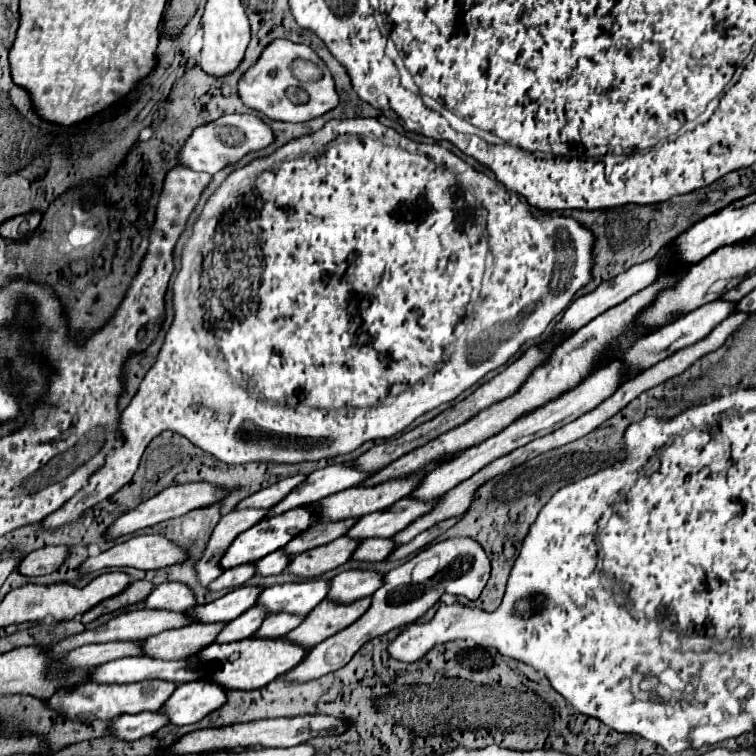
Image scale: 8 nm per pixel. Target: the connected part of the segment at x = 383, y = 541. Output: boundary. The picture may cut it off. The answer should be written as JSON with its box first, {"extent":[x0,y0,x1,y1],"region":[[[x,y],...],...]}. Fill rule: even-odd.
{"extent":[352,538,396,562],"region":[[[376,538],[376,540],[364,540],[358,550],[354,552],[352,560],[360,562],[380,562],[386,560],[396,550],[396,544],[392,544],[392,538]]]}

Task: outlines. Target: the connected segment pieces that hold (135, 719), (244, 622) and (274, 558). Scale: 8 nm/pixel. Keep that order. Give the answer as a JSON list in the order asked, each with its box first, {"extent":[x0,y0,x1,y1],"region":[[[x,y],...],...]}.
[{"extent":[112,712,170,740],"region":[[[140,712],[140,714],[124,714],[112,720],[112,734],[122,740],[138,740],[160,728],[168,726],[170,720],[164,712]]]},{"extent":[218,606,268,642],"region":[[[254,606],[250,610],[246,610],[242,616],[238,616],[236,620],[228,622],[228,626],[218,634],[218,642],[236,642],[236,640],[244,640],[256,634],[256,628],[260,628],[260,624],[264,622],[264,618],[268,616],[268,612],[264,612],[264,608]]]},{"extent":[256,550,292,576],"region":[[[276,550],[276,552],[272,552],[272,554],[264,556],[264,558],[260,558],[260,560],[256,562],[256,570],[258,570],[260,576],[280,574],[280,572],[286,570],[286,566],[288,566],[290,560],[292,560],[292,558],[290,558],[284,550]]]}]

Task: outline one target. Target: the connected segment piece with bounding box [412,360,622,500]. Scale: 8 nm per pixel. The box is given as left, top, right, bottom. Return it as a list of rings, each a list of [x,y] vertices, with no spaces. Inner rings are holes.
[[[614,360],[614,362],[606,364],[604,368],[592,372],[588,378],[584,378],[576,388],[572,388],[572,390],[560,394],[558,398],[550,400],[548,404],[544,404],[544,406],[540,406],[540,408],[536,408],[536,410],[532,410],[532,412],[520,416],[516,422],[512,422],[508,428],[504,428],[504,430],[498,432],[496,436],[490,436],[488,440],[484,440],[484,442],[480,442],[480,444],[476,444],[476,446],[472,446],[472,448],[466,448],[464,452],[460,452],[460,454],[458,454],[456,458],[452,458],[450,462],[444,462],[444,464],[440,464],[438,468],[430,470],[430,472],[424,476],[422,484],[412,492],[412,496],[420,498],[420,500],[438,498],[438,496],[442,496],[444,492],[452,490],[456,484],[460,484],[460,482],[468,480],[470,476],[474,476],[480,468],[484,468],[484,466],[490,464],[492,460],[496,460],[496,458],[500,458],[500,456],[504,456],[504,454],[508,454],[508,452],[512,452],[512,450],[516,450],[516,448],[528,444],[528,442],[532,442],[532,440],[536,440],[536,438],[540,438],[540,436],[546,436],[546,434],[554,432],[556,428],[562,428],[564,424],[576,420],[578,416],[582,416],[582,414],[594,410],[600,402],[604,402],[608,396],[612,396],[612,394],[618,390],[620,378],[622,378],[622,362],[620,362],[620,360]]]

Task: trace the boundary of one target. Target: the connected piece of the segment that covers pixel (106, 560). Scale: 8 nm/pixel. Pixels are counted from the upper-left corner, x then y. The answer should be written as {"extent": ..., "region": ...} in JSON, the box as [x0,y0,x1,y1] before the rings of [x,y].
{"extent":[78,536,188,578],"region":[[[132,536],[130,540],[112,546],[98,556],[90,556],[80,564],[78,578],[102,568],[138,568],[138,570],[158,570],[188,560],[188,552],[172,544],[164,536]]]}

